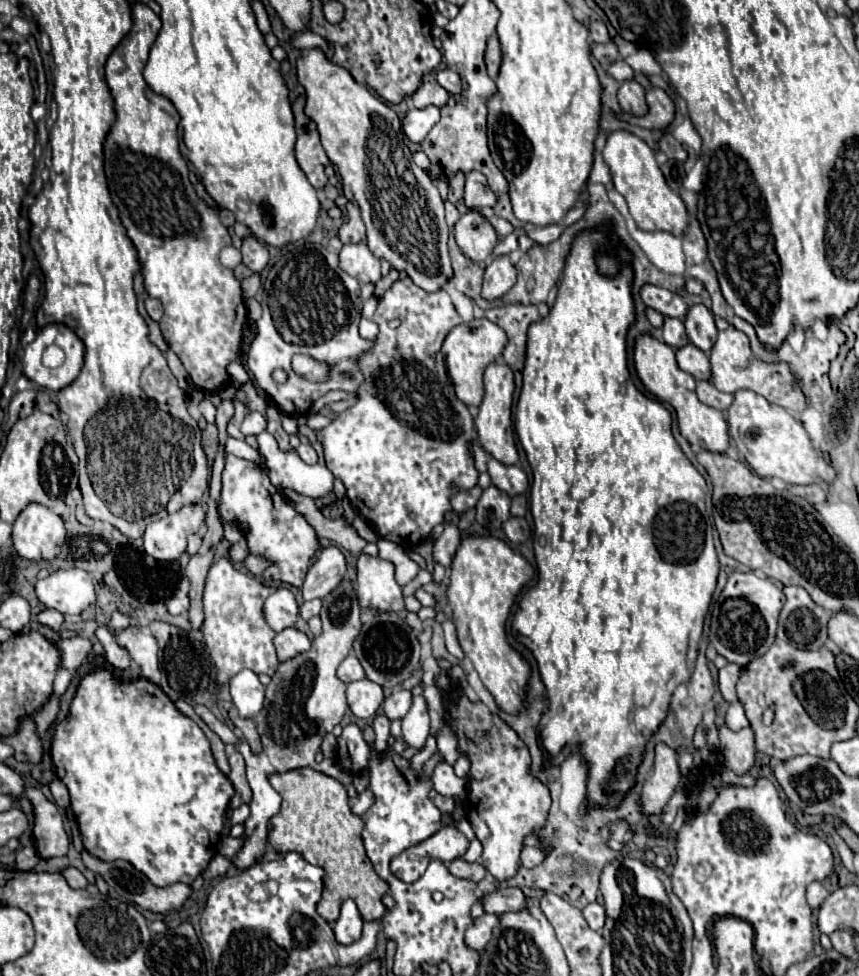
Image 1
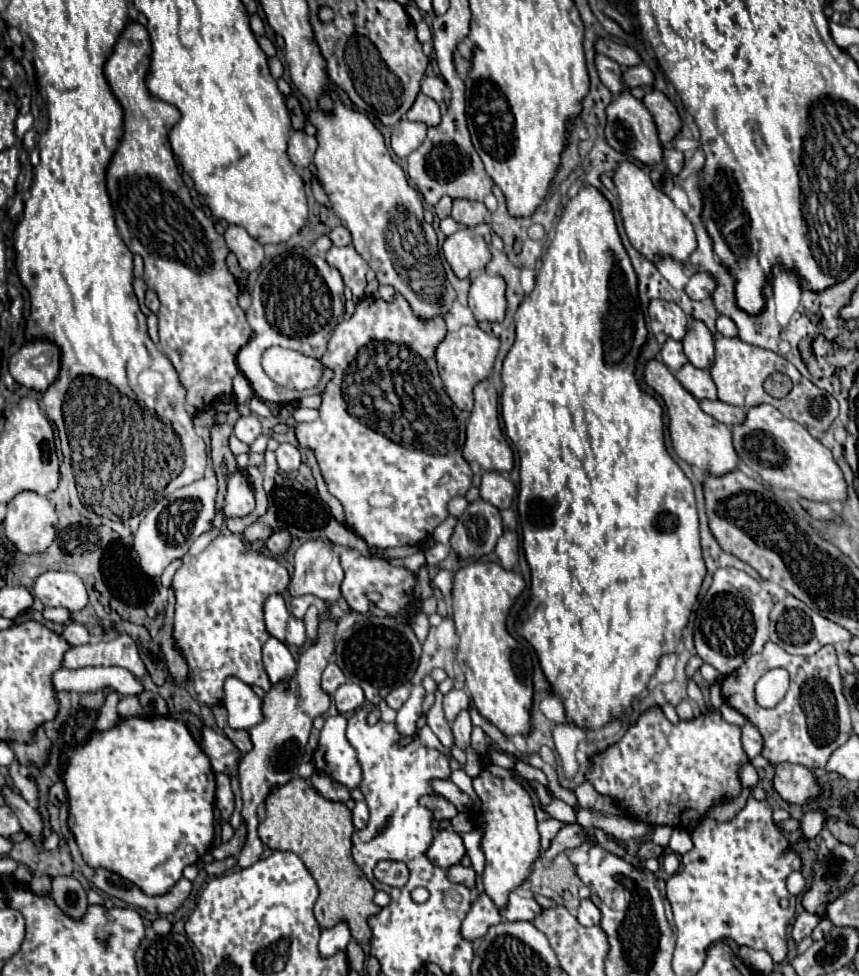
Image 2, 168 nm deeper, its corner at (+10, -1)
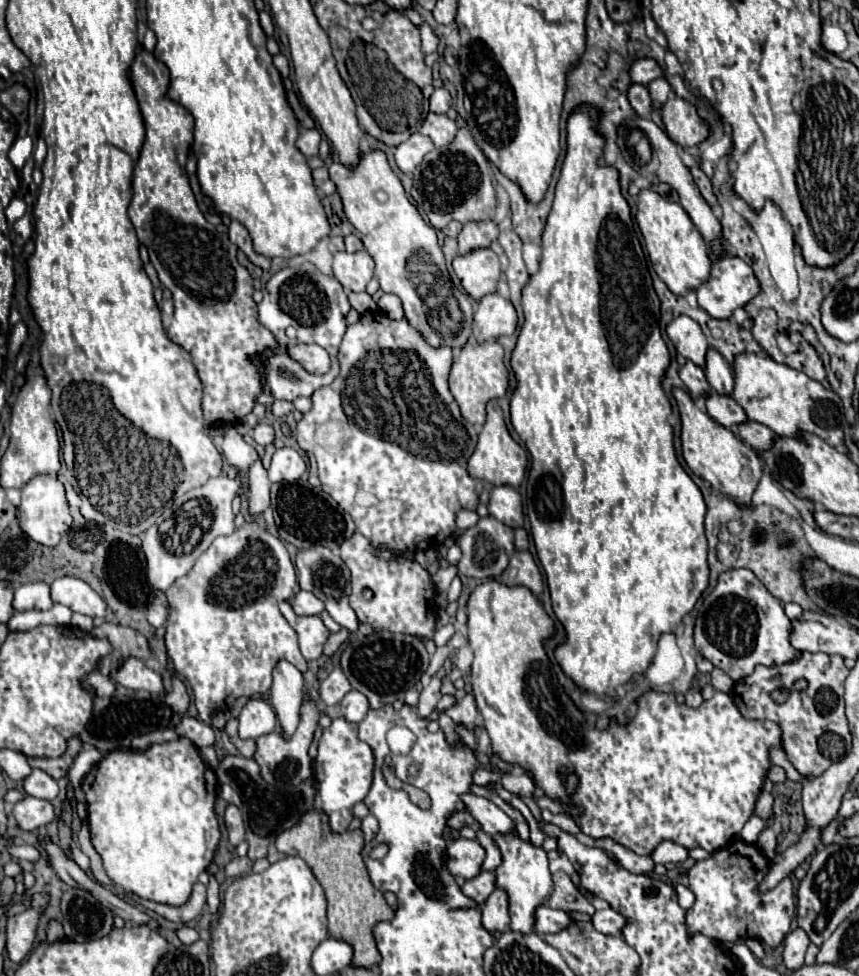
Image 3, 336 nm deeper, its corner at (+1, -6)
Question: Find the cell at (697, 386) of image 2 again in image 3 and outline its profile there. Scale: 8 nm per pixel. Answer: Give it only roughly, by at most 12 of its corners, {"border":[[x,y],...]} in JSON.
{"border":[[712,392],[708,414],[724,428],[748,422],[732,396]]}

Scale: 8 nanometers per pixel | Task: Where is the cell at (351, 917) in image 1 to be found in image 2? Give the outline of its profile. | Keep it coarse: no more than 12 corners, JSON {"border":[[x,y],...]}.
{"border":[[347,923],[321,931],[319,953],[345,951],[351,933]]}

